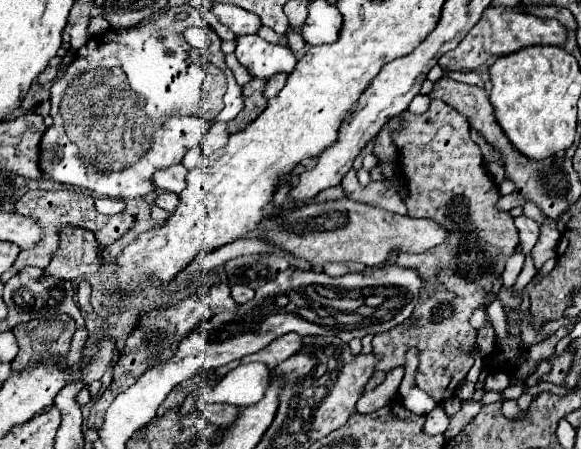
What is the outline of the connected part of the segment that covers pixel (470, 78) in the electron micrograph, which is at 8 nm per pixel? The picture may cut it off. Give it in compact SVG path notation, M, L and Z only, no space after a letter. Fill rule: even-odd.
M447 71L445 72L445 74L450 78L461 83L477 85L482 88L485 87L485 82L483 82L480 76L475 72L469 72L469 73L463 74L459 71Z

